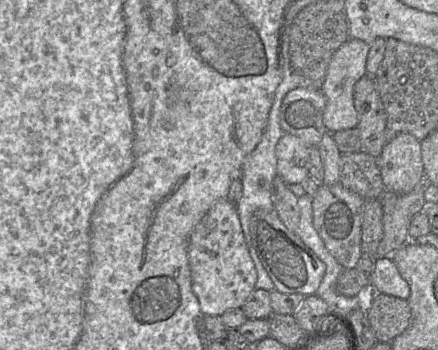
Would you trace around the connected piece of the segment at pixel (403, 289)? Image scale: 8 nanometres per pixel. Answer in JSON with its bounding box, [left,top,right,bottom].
[371,256,410,300]

